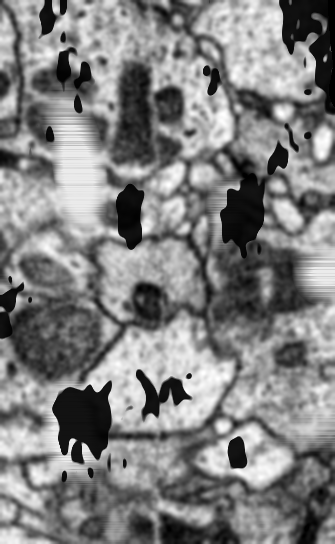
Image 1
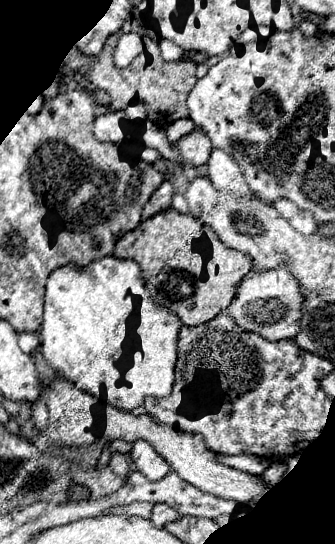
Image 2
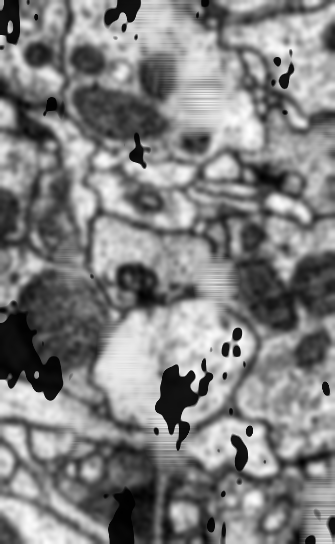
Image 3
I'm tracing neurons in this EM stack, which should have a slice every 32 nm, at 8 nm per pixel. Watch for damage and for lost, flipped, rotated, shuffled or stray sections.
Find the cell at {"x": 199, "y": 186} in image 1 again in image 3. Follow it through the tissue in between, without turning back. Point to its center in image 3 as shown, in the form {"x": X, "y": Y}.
{"x": 227, "y": 167}

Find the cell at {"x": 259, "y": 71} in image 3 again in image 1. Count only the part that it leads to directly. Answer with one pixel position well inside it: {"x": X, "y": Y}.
{"x": 208, "y": 47}

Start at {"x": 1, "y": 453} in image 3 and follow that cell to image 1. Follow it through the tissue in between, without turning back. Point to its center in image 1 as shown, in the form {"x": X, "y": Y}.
{"x": 6, "y": 514}

